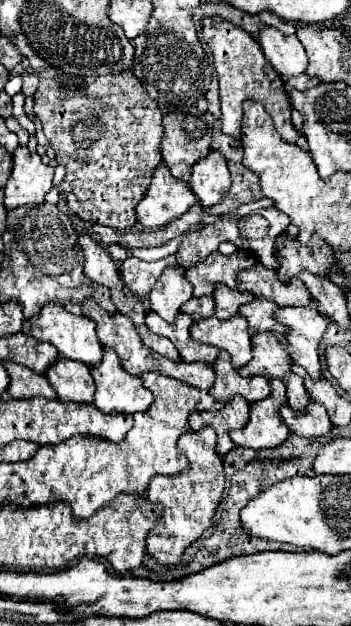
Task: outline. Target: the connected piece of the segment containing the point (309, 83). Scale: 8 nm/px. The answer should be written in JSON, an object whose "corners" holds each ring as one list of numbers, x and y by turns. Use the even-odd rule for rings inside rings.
{"corners":[[302,74,300,78,288,78,286,84,288,84,290,88,296,88,296,90,302,90,302,92,304,92,304,90,310,90,310,88,314,88,316,84,320,84,320,79,316,78,316,80,314,80,314,78,310,78,308,74]]}

